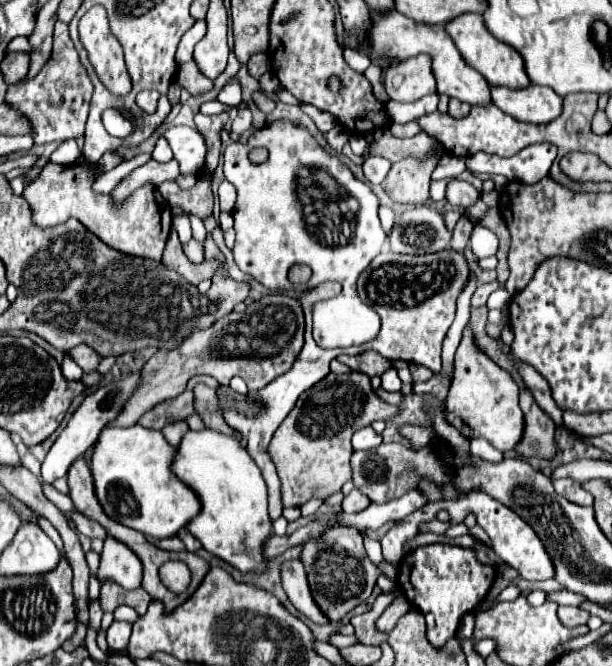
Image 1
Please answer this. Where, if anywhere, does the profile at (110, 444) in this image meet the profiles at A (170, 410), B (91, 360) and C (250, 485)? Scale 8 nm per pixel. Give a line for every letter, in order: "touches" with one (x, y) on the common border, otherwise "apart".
A: touches (149, 426)
B: apart
C: touches (188, 486)

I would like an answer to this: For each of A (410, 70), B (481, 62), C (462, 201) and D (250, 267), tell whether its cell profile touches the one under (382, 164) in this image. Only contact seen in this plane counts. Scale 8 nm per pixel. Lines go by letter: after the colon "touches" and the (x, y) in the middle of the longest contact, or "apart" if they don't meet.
A: apart
B: apart
C: apart
D: touches (366, 181)

